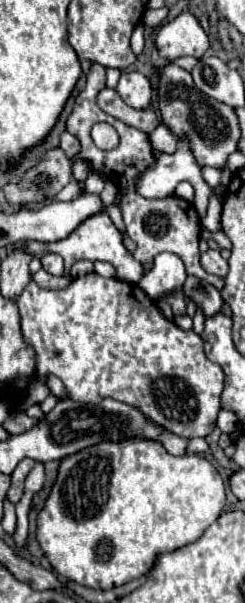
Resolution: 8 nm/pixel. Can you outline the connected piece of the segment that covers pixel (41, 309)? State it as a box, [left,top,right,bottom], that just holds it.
[17,273,225,439]

